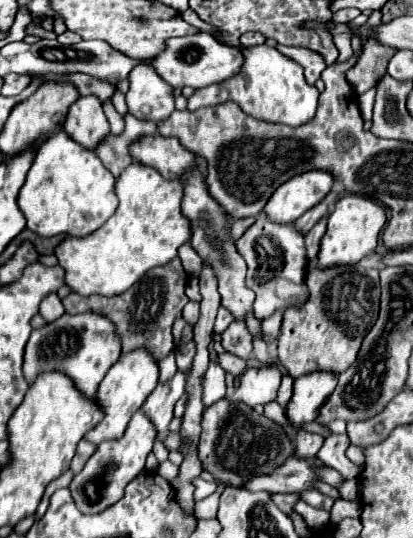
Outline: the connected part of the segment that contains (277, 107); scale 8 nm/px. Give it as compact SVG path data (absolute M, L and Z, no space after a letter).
M256 45L256 47L244 49L242 53L246 59L242 71L232 79L194 91L194 95L188 99L190 111L218 105L224 101L234 101L242 107L244 113L254 115L256 119L270 121L270 123L284 123L292 127L298 127L316 115L320 91L314 85L308 85L304 81L302 67L298 63L294 63L290 57L284 57L274 47L268 47L268 45Z

